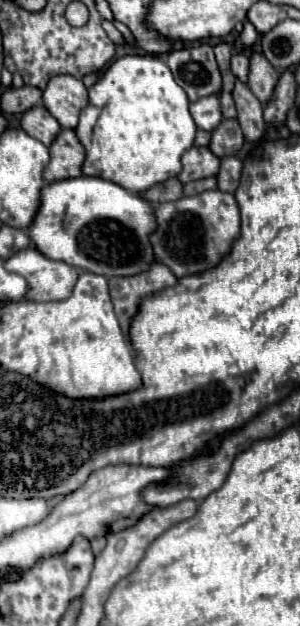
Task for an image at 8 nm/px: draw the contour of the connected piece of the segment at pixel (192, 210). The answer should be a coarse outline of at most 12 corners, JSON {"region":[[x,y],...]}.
{"region":[[235,196],[159,204],[155,260],[179,278],[217,266],[239,236]]}

